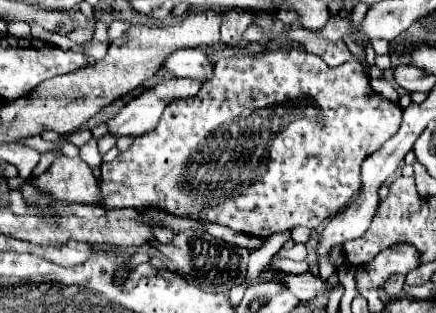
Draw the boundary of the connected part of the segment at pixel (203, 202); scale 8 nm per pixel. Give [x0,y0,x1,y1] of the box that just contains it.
[101,47,403,239]

